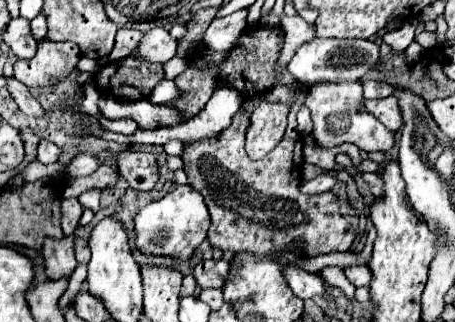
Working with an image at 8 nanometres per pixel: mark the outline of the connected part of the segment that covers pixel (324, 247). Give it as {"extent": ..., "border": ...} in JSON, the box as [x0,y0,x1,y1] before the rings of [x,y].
{"extent":[181,86,355,256],"border":[[[275,86],[265,92],[265,102],[289,104],[289,124],[279,148],[269,152],[263,162],[253,162],[245,154],[245,132],[249,128],[249,114],[261,102],[261,98],[247,98],[239,112],[233,116],[231,126],[217,136],[185,142],[181,154],[189,184],[199,190],[211,214],[209,242],[219,250],[279,250],[293,244],[293,240],[305,242],[307,256],[321,256],[333,252],[347,252],[355,240],[355,228],[339,214],[339,200],[333,192],[307,196],[299,192],[303,170],[303,138],[297,130],[295,114],[305,104],[307,88]]]}

